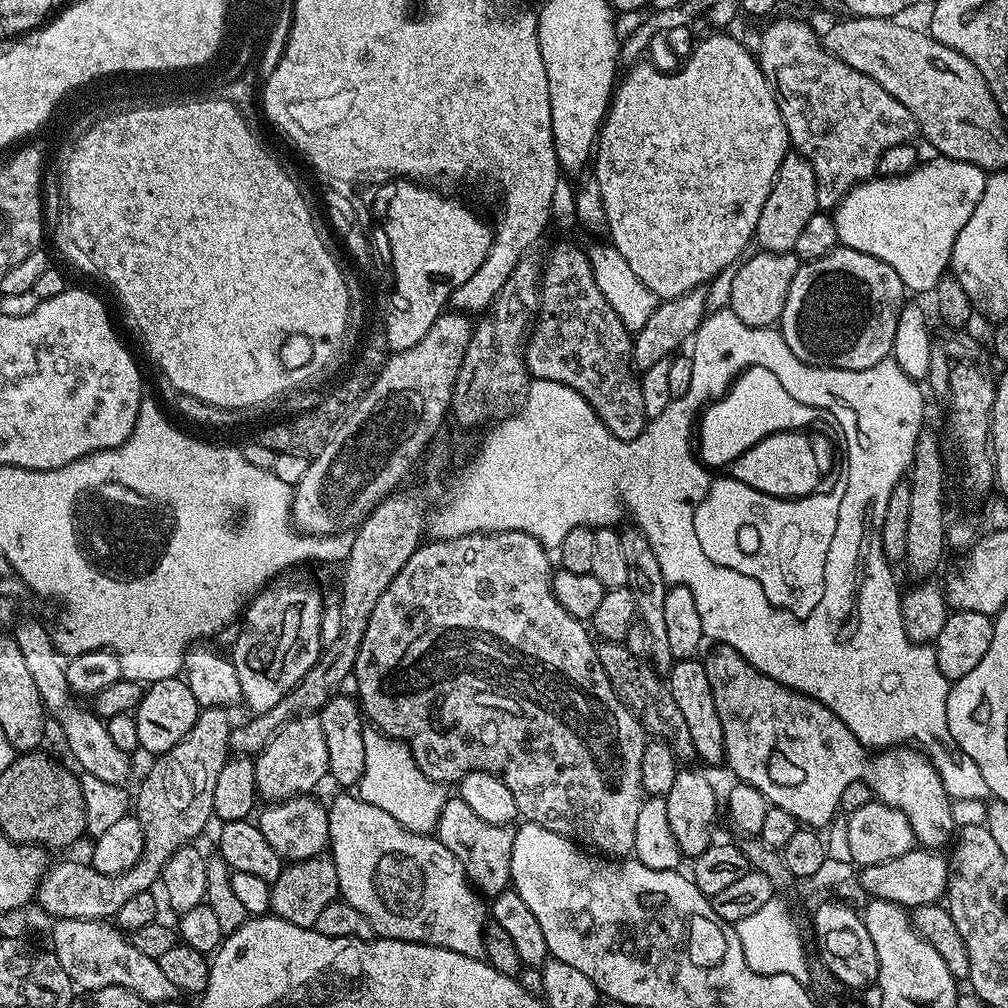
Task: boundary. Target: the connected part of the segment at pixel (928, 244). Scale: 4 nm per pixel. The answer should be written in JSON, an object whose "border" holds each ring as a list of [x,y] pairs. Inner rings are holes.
{"border":[[[942,155],[935,159],[917,163],[904,176],[877,175],[851,188],[832,216],[840,244],[894,266],[898,278],[905,281],[910,276],[908,260],[947,265],[962,226],[982,202],[989,173],[970,162],[947,160]]]}

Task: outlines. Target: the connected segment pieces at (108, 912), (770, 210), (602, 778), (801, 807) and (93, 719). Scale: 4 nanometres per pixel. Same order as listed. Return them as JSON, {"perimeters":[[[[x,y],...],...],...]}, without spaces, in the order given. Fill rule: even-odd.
{"perimeters":[[[[201,708],[198,714],[198,722],[190,726],[190,734],[178,742],[170,750],[159,753],[156,760],[148,768],[148,773],[144,776],[144,781],[140,784],[140,789],[134,792],[134,815],[142,826],[144,835],[144,845],[142,854],[130,870],[122,874],[98,874],[91,863],[79,864],[76,860],[64,860],[61,864],[53,863],[49,867],[47,874],[42,878],[42,882],[36,891],[35,903],[49,917],[56,920],[69,920],[78,918],[79,920],[103,920],[115,918],[118,910],[122,910],[122,905],[129,898],[134,898],[134,894],[155,889],[162,870],[166,866],[169,858],[176,853],[179,848],[191,845],[192,840],[208,823],[213,823],[214,817],[214,785],[218,783],[218,773],[222,771],[222,766],[230,759],[230,749],[228,739],[234,727],[233,721],[228,721],[229,713],[223,708]]],[[[789,151],[782,158],[782,166],[778,166],[778,174],[766,198],[766,206],[762,206],[762,214],[758,214],[754,241],[765,252],[791,252],[795,249],[806,222],[814,218],[816,211],[818,182],[814,178],[814,170],[810,170],[810,162],[806,162],[806,158],[799,152]]],[[[475,532],[462,538],[433,539],[432,544],[428,543],[421,543],[414,554],[410,554],[406,566],[402,566],[394,582],[386,586],[386,594],[378,598],[378,606],[374,606],[374,614],[370,614],[370,622],[362,634],[354,681],[355,695],[363,715],[387,736],[401,740],[412,751],[414,762],[418,762],[418,770],[422,770],[426,778],[451,786],[471,772],[494,774],[494,778],[506,782],[510,794],[514,794],[520,816],[527,823],[546,826],[546,830],[554,830],[554,834],[562,834],[575,844],[595,850],[605,858],[631,857],[634,853],[638,810],[642,810],[646,799],[642,786],[642,754],[646,733],[635,714],[614,694],[610,678],[606,678],[606,670],[602,670],[602,662],[598,662],[596,644],[585,621],[571,616],[562,602],[554,598],[554,564],[548,561],[549,549],[540,544],[538,538],[525,532]]],[[[716,644],[713,652],[709,656],[703,657],[704,669],[706,670],[706,678],[710,681],[710,690],[714,694],[714,706],[718,710],[718,722],[722,722],[722,738],[724,739],[724,758],[726,768],[736,775],[737,781],[754,786],[754,790],[758,790],[765,796],[769,805],[774,808],[786,810],[786,814],[793,816],[801,825],[807,826],[813,830],[823,829],[823,824],[828,824],[832,820],[832,815],[837,815],[840,807],[840,799],[842,798],[842,790],[846,790],[846,786],[850,786],[850,782],[861,780],[872,785],[875,799],[881,804],[889,804],[898,810],[902,810],[902,814],[906,814],[906,818],[910,818],[910,830],[914,830],[916,835],[916,843],[921,848],[930,848],[933,850],[943,849],[944,843],[953,839],[954,833],[957,831],[958,823],[952,817],[952,808],[954,802],[946,794],[942,786],[942,778],[938,774],[938,770],[931,764],[927,756],[915,746],[897,746],[894,748],[885,748],[871,760],[869,749],[858,742],[858,738],[854,738],[854,734],[850,734],[850,730],[846,726],[846,722],[842,722],[842,718],[838,718],[838,714],[834,714],[826,706],[822,706],[820,702],[809,696],[803,696],[801,692],[796,692],[792,688],[782,686],[778,682],[774,682],[774,678],[770,678],[766,674],[762,674],[754,666],[750,666],[750,662],[746,662],[746,658],[742,658],[742,654],[738,654],[738,650],[734,650],[725,644]]],[[[21,619],[19,621],[19,623],[17,623],[15,625],[15,628],[16,627],[17,628],[16,629],[14,628],[14,635],[15,635],[16,641],[18,642],[18,650],[22,650],[22,658],[26,662],[26,670],[30,673],[30,675],[32,677],[34,677],[34,686],[38,686],[38,694],[40,695],[41,702],[44,704],[45,713],[47,713],[47,715],[49,717],[51,717],[51,719],[52,719],[52,716],[53,716],[53,718],[56,719],[58,723],[60,723],[61,730],[64,731],[64,740],[65,740],[66,743],[68,743],[68,752],[69,752],[70,755],[73,756],[74,759],[76,759],[76,764],[77,765],[75,764],[75,767],[77,769],[79,769],[79,771],[81,773],[94,774],[95,777],[102,778],[102,781],[104,781],[104,782],[114,783],[114,784],[123,785],[123,786],[127,785],[129,783],[127,781],[128,780],[128,775],[130,775],[131,772],[132,772],[132,764],[131,764],[130,761],[128,761],[128,760],[131,760],[130,756],[129,756],[129,753],[123,752],[122,750],[118,750],[118,746],[114,746],[114,742],[111,741],[111,739],[110,739],[110,730],[108,729],[108,725],[107,725],[107,723],[105,723],[105,721],[103,719],[101,719],[101,717],[93,714],[91,711],[89,711],[89,709],[88,709],[88,712],[89,712],[88,713],[86,709],[79,708],[79,706],[76,705],[76,703],[78,703],[77,697],[72,693],[72,691],[70,690],[70,686],[66,682],[66,670],[64,669],[64,665],[66,663],[65,657],[63,657],[63,658],[60,657],[61,649],[58,647],[58,644],[57,644],[58,649],[56,649],[56,644],[55,644],[54,641],[52,641],[51,634],[48,633],[47,630],[44,629],[43,626],[40,625],[39,622],[36,621],[36,620],[24,620],[24,621],[22,621],[22,620],[23,619]]]]}

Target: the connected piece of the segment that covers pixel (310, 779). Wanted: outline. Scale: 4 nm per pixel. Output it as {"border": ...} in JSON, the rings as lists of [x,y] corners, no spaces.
{"border":[[[301,714],[280,727],[274,738],[255,757],[256,791],[264,802],[289,800],[291,796],[311,793],[320,784],[320,779],[328,776],[326,758],[326,734],[322,734],[319,715]]]}

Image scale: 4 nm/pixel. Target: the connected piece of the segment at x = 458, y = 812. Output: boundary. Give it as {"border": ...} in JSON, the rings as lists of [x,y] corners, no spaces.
{"border":[[[448,798],[442,806],[434,835],[458,862],[462,862],[468,881],[481,897],[494,897],[511,885],[510,854],[514,854],[514,831],[509,825],[485,822],[466,806],[466,802]]]}

